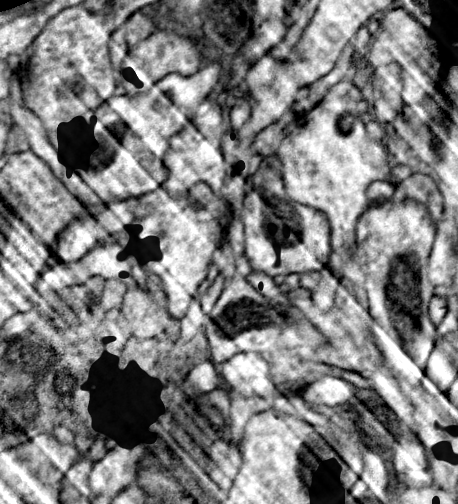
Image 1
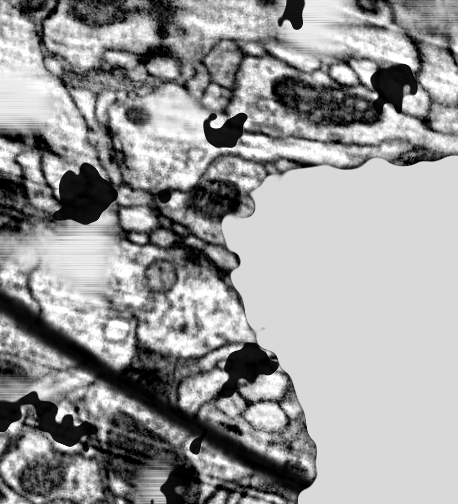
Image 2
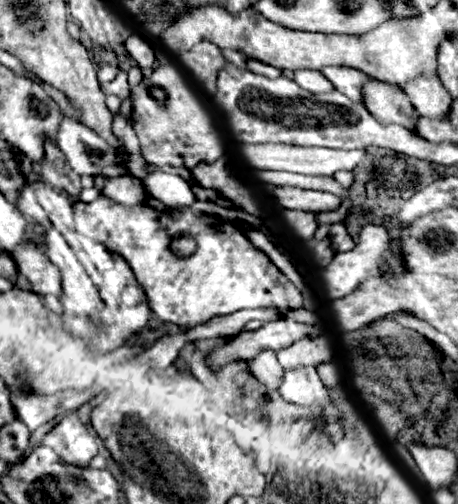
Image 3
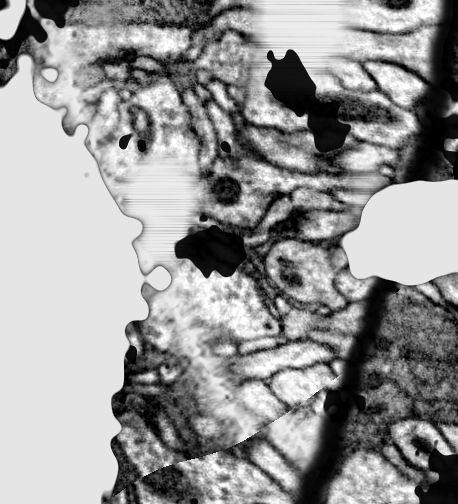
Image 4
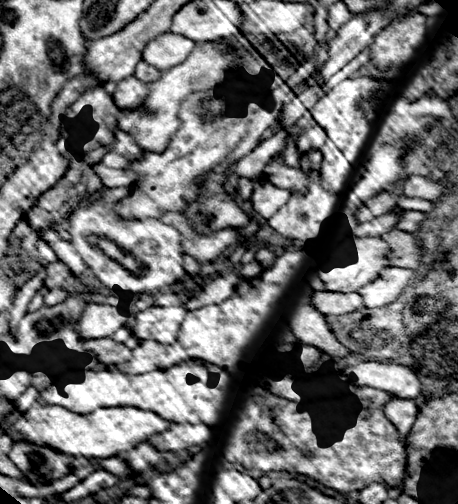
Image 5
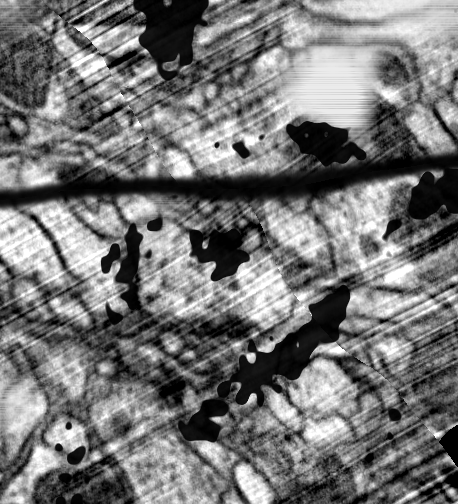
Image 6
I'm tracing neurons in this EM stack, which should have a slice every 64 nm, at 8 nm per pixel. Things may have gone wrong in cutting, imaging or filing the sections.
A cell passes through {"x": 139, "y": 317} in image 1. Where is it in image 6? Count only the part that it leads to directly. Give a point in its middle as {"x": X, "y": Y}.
{"x": 326, "y": 388}

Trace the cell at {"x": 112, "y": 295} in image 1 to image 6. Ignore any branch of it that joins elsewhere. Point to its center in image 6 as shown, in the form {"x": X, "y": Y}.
{"x": 282, "y": 409}

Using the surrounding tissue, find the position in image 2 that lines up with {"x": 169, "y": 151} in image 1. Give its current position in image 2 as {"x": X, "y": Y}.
{"x": 105, "y": 298}

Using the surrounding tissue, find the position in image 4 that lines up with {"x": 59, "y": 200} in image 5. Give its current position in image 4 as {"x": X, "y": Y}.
{"x": 153, "y": 77}

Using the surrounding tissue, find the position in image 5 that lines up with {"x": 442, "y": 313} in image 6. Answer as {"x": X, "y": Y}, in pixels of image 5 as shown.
{"x": 427, "y": 124}

